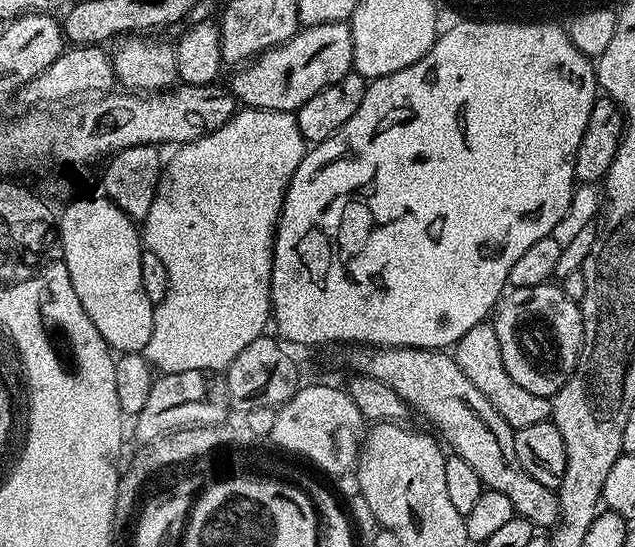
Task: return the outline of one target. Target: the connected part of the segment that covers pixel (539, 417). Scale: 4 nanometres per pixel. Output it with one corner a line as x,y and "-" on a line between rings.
483,321
472,329
468,329
454,344
452,354
462,372
468,377
468,381
472,381
472,385
476,385
476,389
480,389
480,393
493,405
496,413
504,421
508,421
510,427
515,429
527,427
547,422
551,418
552,403
547,396
528,393
528,389
516,385
516,381
512,381
512,377
508,377
508,373
504,369
502,346
498,344
493,322

